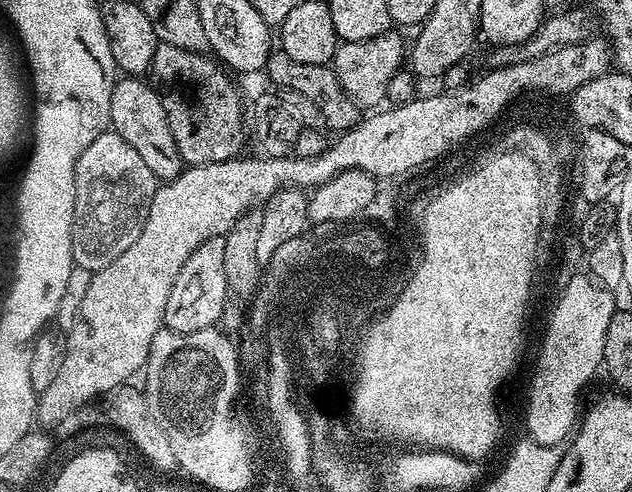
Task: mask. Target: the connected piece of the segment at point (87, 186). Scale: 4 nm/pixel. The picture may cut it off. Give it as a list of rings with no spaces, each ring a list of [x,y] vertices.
[[[113,130],[102,132],[75,163],[75,221],[71,223],[71,262],[91,273],[113,266],[145,230],[157,181],[137,150]]]

